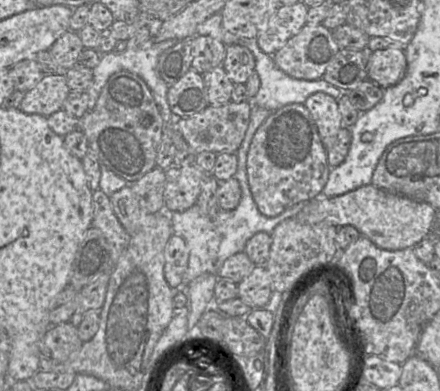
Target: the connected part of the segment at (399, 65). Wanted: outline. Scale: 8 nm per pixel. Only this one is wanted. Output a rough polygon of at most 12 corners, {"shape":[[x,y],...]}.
{"shape":[[403,49],[370,53],[368,79],[387,89],[404,77]]}

